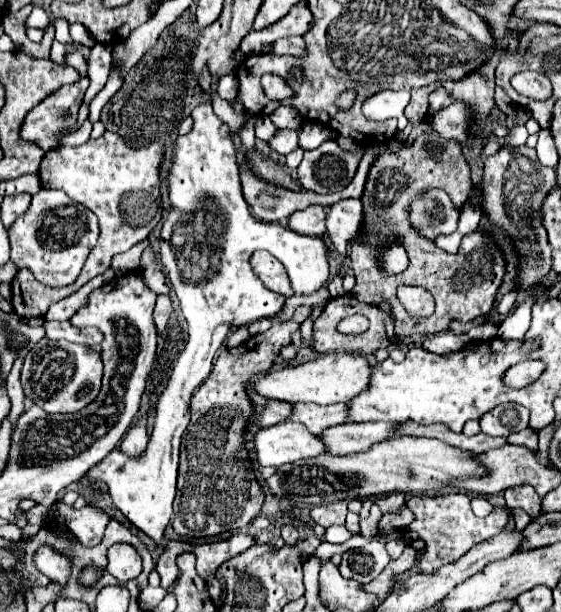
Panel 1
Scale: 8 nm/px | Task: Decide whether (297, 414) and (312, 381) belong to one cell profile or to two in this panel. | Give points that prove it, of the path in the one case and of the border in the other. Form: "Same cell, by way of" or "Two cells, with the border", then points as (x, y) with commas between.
Two cells, with the border (290, 404), (313, 403), (314, 405), (326, 406), (329, 404), (346, 403)

